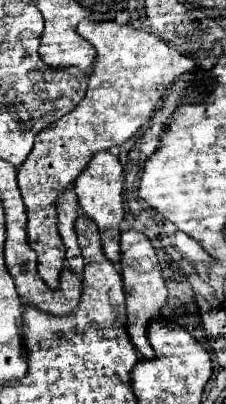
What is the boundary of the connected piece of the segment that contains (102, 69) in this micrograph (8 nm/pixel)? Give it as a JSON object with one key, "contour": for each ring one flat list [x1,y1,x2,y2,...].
{"contour":[[83,20,83,22,79,22,77,32,87,42,91,42,97,50,95,68,89,76,87,94,71,112,67,112,63,118,59,118,55,124,51,124,49,128,45,128,43,132,39,132,35,136,35,146,33,146,31,154,17,170,19,190,23,196,25,208,27,208,27,240,29,240,29,246,37,252,37,270,49,288,57,288,59,276,65,268,65,246,57,232,57,204,55,204,57,196,71,188,71,184,79,178,79,174,91,162,93,154,111,150,113,146,121,146,131,136,135,136,139,132,139,128,143,124,147,124,153,118,153,114,157,112,157,108,163,104,167,90,195,66,195,62,191,58,173,50,171,46,167,46,167,42,159,40,155,34,149,34,143,30,133,30,131,26,119,26,115,22]]}

